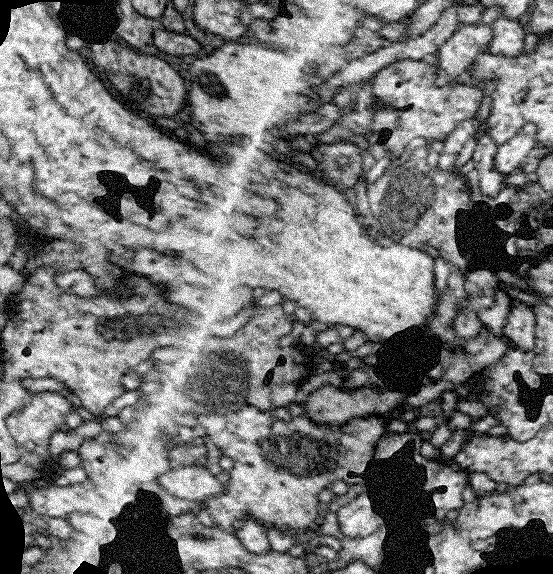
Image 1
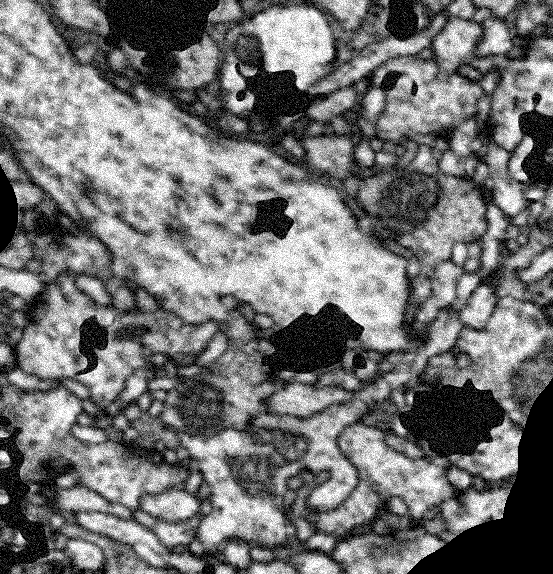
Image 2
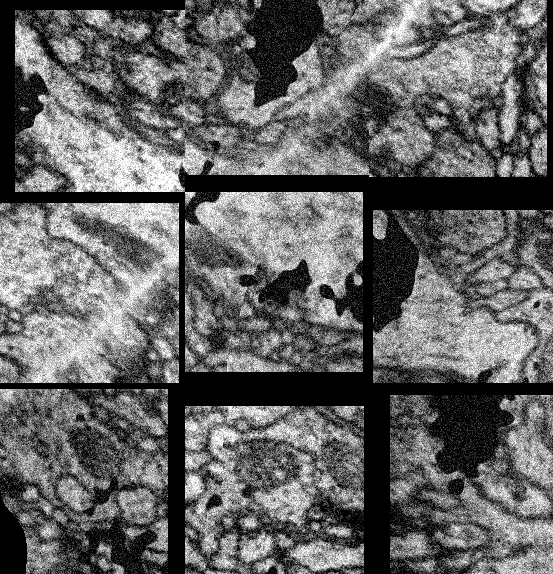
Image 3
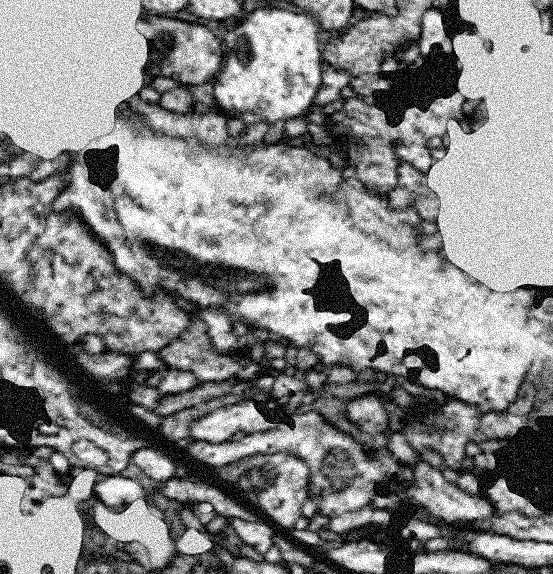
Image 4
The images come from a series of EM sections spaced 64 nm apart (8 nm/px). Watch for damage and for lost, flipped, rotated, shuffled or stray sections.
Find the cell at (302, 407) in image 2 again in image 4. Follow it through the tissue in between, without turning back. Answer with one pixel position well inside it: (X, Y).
(223, 423)

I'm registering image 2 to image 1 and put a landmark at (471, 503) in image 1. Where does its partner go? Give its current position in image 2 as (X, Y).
(450, 498)

